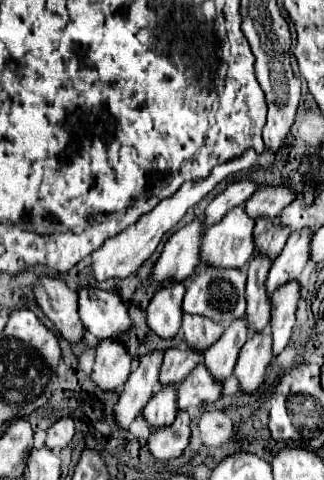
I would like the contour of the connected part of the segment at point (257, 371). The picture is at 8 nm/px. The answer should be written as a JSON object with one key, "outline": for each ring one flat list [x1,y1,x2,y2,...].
{"outline":[[268,331,254,333,240,349,240,357,234,367,234,373,238,375,240,387,244,391,252,393,260,387,266,375,266,367,270,365,270,359,272,359,270,333]]}

